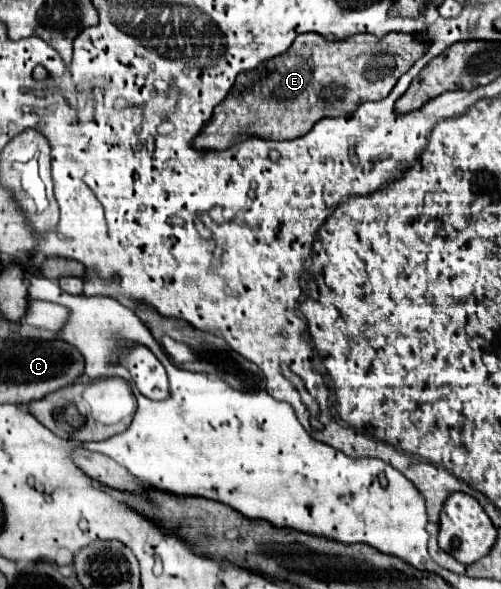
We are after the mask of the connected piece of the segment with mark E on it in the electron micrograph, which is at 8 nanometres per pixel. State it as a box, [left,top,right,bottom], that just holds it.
[194,33,428,149]

